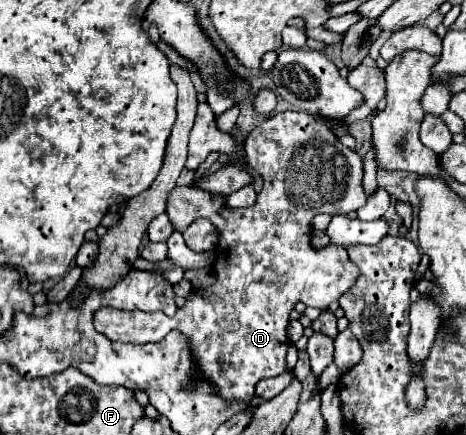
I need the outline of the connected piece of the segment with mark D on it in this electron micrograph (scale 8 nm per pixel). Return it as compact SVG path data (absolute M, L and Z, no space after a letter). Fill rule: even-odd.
M286 111L286 113L276 113L272 115L268 121L260 123L254 131L248 133L246 141L244 141L244 151L246 151L246 159L248 159L248 165L260 173L264 185L262 185L262 191L258 193L258 201L252 209L226 209L226 201L224 199L214 199L208 191L202 191L198 187L174 187L174 191L170 193L166 204L166 214L172 221L172 225L176 231L183 233L192 221L198 219L198 217L206 217L214 223L218 223L218 233L220 233L220 241L218 241L218 249L216 249L216 259L212 263L212 273L216 275L216 283L208 289L198 289L198 291L192 291L188 297L186 297L186 303L184 307L180 307L174 315L174 327L188 335L188 347L190 347L190 353L194 357L194 363L198 367L198 377L202 381L208 381L210 385L214 385L216 393L224 399L224 401L252 401L254 399L254 387L258 381L262 379L268 379L268 377L276 377L280 373L286 371L286 351L290 347L290 341L286 339L286 327L288 327L288 317L290 317L290 311L294 309L294 305L298 302L304 303L307 307L313 307L320 310L328 309L328 305L332 301L336 301L342 293L346 293L346 289L350 289L354 285L354 281L358 281L358 267L350 261L346 249L342 249L338 245L338 255L334 255L334 245L326 245L322 249L314 249L310 245L310 237L308 237L308 229L310 229L310 223L312 219L318 215L318 213L334 213L334 215L346 215L350 211L356 211L360 209L364 203L366 203L366 193L362 189L362 159L354 153L354 149L348 149L348 147L342 147L336 139L336 135L330 131L330 121L326 119L320 119L320 117L312 117L308 113L302 113L302 111ZM298 199L304 199L304 201L312 201L312 207L308 205L294 205L294 201Z

